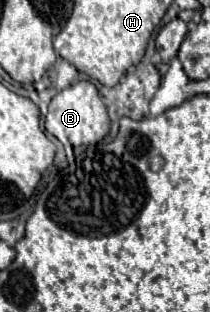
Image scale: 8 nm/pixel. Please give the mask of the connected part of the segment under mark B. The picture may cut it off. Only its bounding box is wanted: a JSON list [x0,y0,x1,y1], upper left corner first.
[45,80,109,148]

